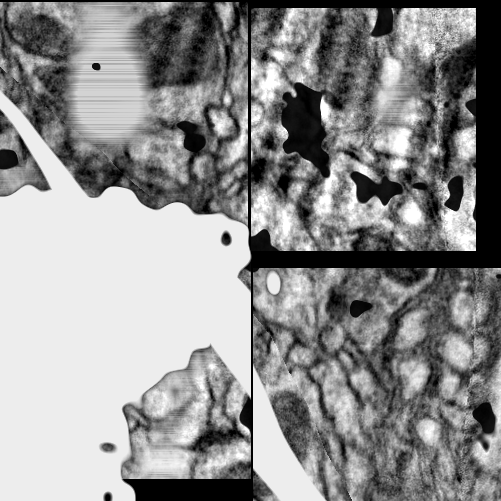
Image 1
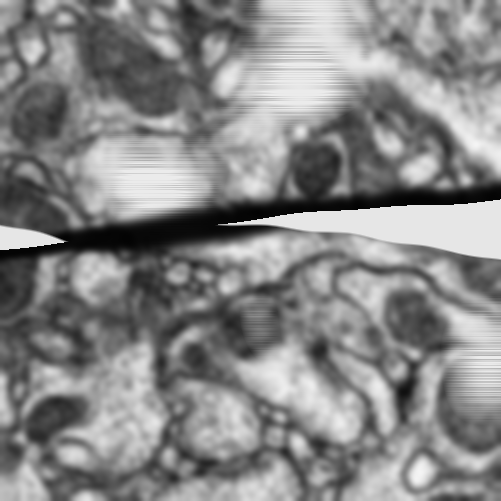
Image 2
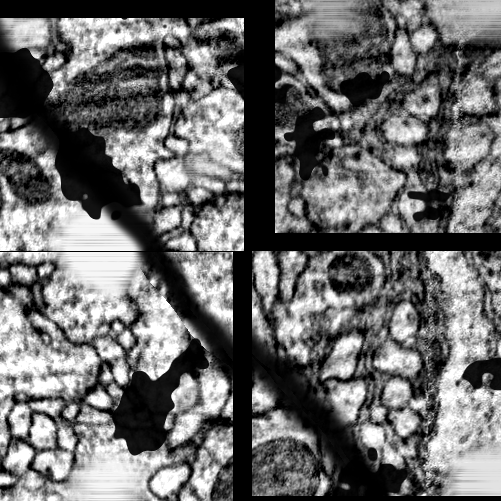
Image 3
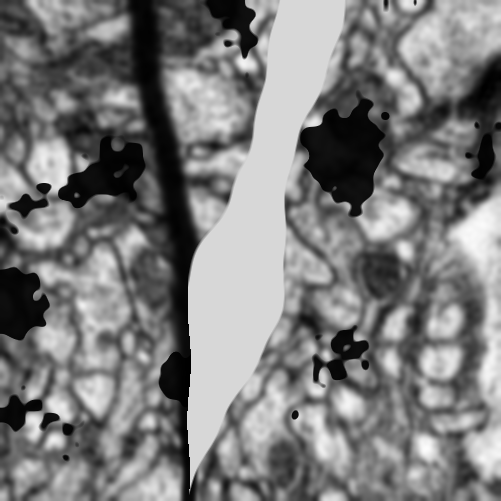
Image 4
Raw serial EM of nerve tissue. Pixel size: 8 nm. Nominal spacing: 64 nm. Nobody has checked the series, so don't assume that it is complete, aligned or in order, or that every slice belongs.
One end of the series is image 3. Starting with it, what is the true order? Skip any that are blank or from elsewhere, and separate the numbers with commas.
3, 2, 1, 4

